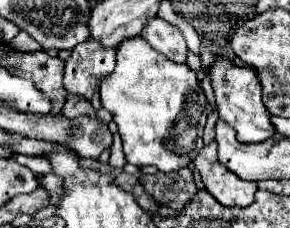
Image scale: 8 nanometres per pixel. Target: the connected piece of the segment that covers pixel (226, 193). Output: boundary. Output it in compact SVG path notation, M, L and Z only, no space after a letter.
M217 143L205 145L193 161L201 173L205 189L225 207L247 207L255 199L257 183L239 179L217 159Z

